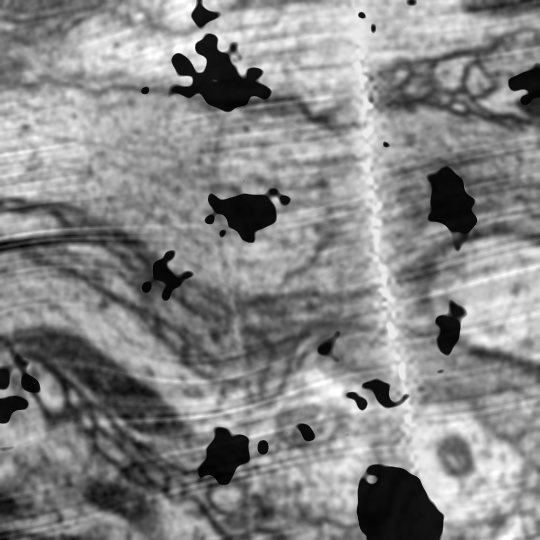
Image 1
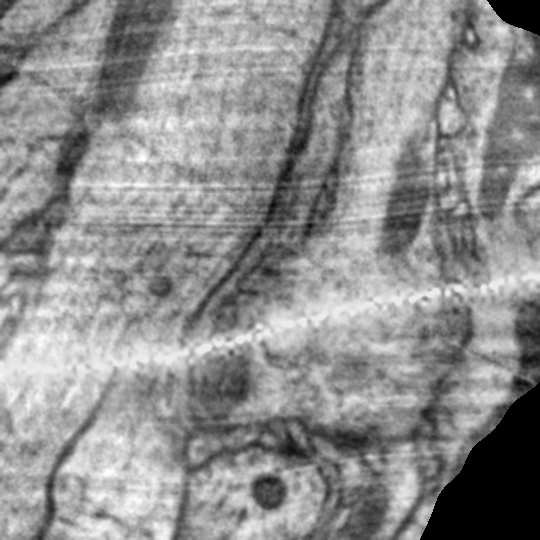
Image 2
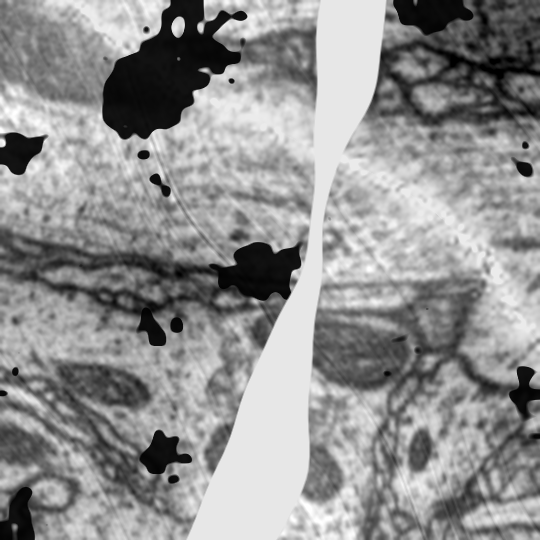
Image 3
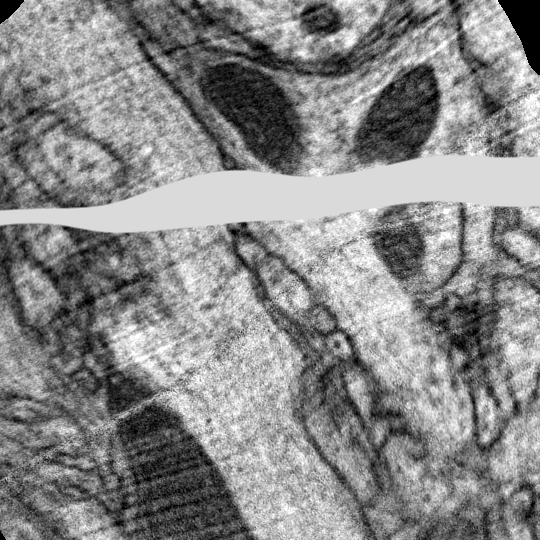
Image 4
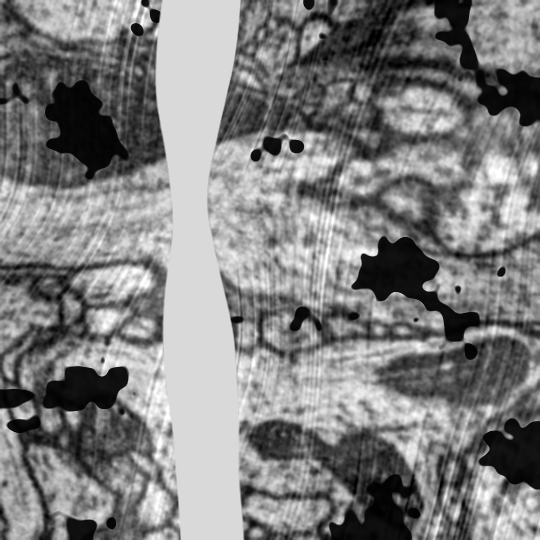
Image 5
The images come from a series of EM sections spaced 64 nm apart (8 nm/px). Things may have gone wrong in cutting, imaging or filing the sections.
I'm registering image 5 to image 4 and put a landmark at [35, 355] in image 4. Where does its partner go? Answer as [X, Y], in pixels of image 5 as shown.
[365, 72]

